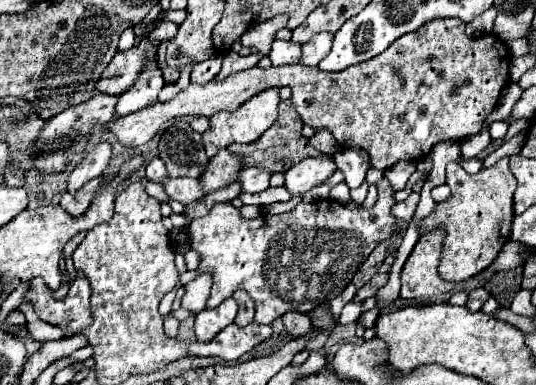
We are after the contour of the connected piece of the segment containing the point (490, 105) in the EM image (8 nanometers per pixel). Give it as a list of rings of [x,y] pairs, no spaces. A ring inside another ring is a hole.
[[[458,18],[448,20],[432,20],[422,28],[400,36],[390,44],[390,48],[374,60],[362,62],[358,66],[350,66],[342,72],[322,72],[316,66],[292,64],[292,66],[270,66],[270,68],[250,68],[238,74],[232,74],[224,80],[210,80],[208,84],[190,84],[178,96],[168,102],[154,102],[132,116],[114,118],[108,122],[110,130],[116,134],[120,144],[124,146],[142,146],[158,132],[160,124],[176,118],[176,116],[212,116],[218,110],[234,110],[254,94],[274,88],[274,86],[290,86],[292,104],[296,112],[302,116],[304,124],[312,128],[330,128],[340,148],[362,148],[370,154],[372,168],[386,170],[398,160],[420,160],[428,156],[430,148],[438,142],[452,140],[460,142],[466,136],[474,136],[482,130],[486,116],[496,108],[498,98],[508,84],[508,66],[510,52],[502,40],[494,34],[486,36],[466,36],[464,22]]]

